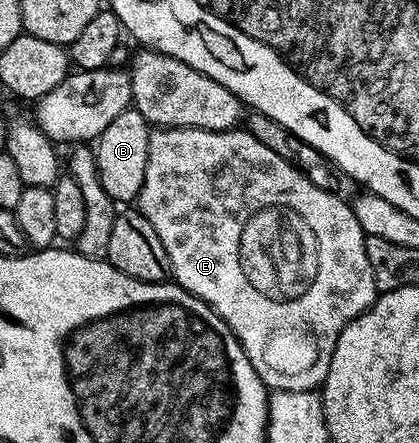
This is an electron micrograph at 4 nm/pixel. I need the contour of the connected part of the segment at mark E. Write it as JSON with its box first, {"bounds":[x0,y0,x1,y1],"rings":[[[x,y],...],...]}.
{"bounds":[136,127,380,391],"rings":[[[160,127],[150,132],[148,165],[144,169],[144,185],[136,200],[137,210],[141,211],[148,225],[156,229],[156,237],[160,237],[164,253],[168,253],[173,282],[207,303],[226,322],[228,329],[240,341],[248,361],[252,361],[252,369],[256,369],[260,381],[270,391],[312,391],[321,388],[332,365],[332,353],[340,333],[352,320],[360,317],[360,313],[368,310],[380,294],[372,265],[368,265],[367,236],[360,229],[360,221],[356,221],[353,206],[349,202],[345,203],[340,196],[312,185],[304,173],[284,161],[284,157],[272,153],[272,149],[256,141],[256,137],[252,137],[252,133],[245,129],[209,131]]]}

